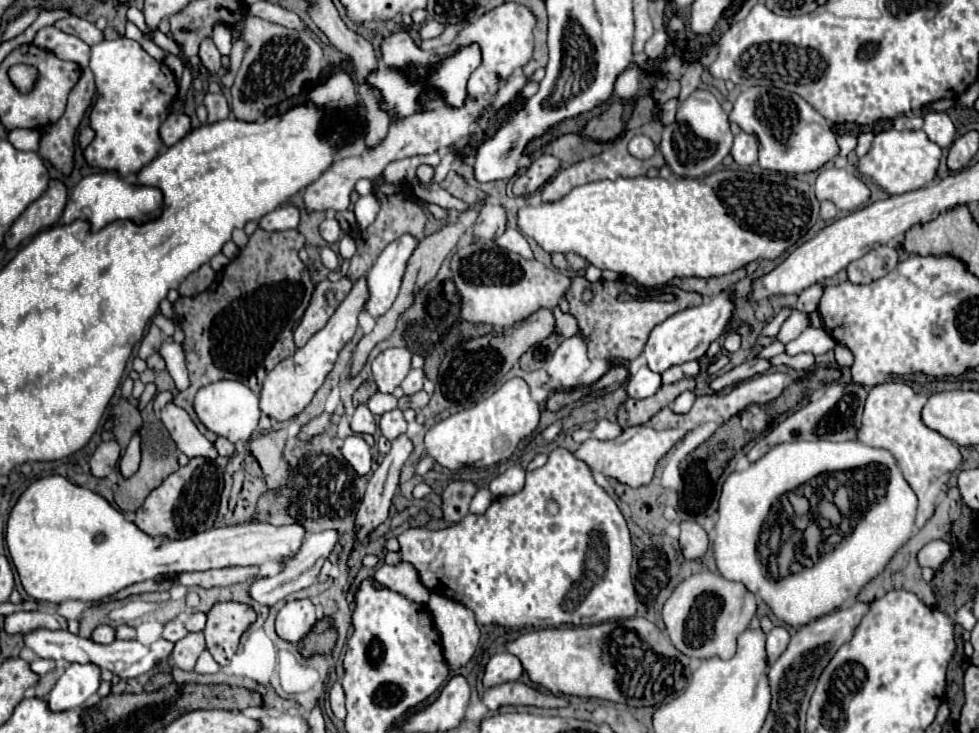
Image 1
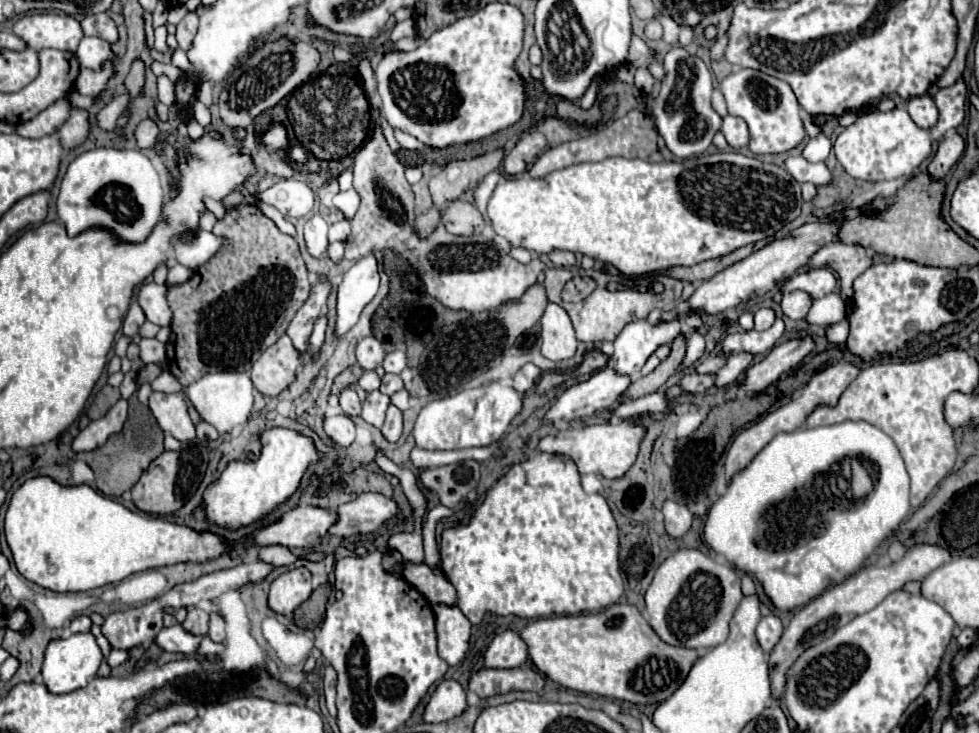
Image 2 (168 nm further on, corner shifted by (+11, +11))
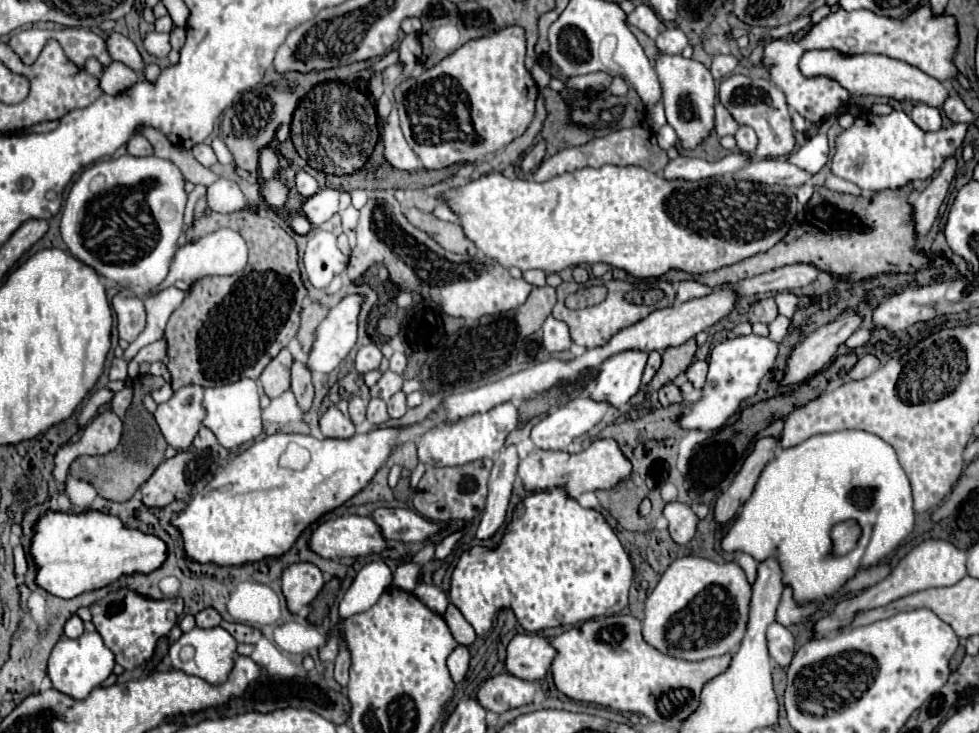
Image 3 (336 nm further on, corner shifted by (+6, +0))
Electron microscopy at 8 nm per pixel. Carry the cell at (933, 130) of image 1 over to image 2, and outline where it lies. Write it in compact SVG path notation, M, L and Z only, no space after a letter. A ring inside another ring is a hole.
M923 94L923 96L915 96L909 100L907 104L907 112L911 114L913 122L917 126L921 126L923 130L929 130L937 124L939 120L939 110L933 102L933 98L929 94Z

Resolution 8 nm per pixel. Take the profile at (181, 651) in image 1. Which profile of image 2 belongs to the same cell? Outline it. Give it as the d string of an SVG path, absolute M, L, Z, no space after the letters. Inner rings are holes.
M191 608L183 626L185 630L189 630L189 634L207 634L207 622L209 622L209 614L199 610L199 608Z

